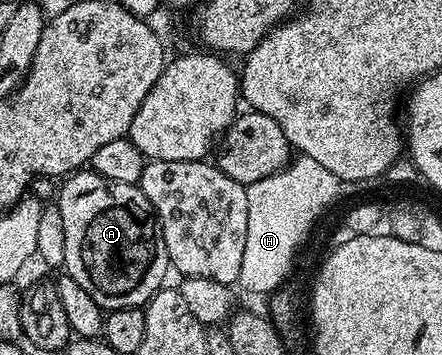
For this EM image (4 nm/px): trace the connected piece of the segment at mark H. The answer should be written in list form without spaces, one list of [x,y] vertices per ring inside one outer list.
[[[297,156],[279,172],[245,188],[247,192],[247,245],[237,282],[253,294],[268,296],[290,277],[293,257],[321,218],[321,213],[341,194],[343,183],[323,164]]]

